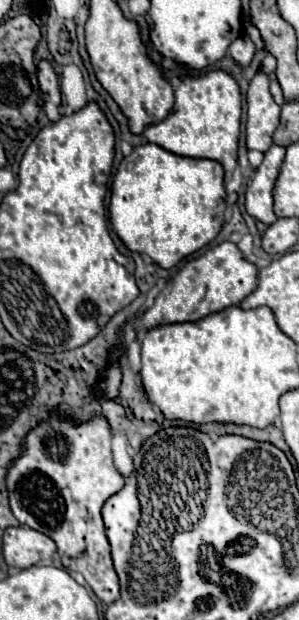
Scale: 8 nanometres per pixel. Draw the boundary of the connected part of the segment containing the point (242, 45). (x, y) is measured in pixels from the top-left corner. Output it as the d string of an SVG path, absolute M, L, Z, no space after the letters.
M245 34L245 36L239 36L237 40L233 40L233 44L229 46L229 54L245 68L253 56L255 56L255 44L251 42L251 38Z

